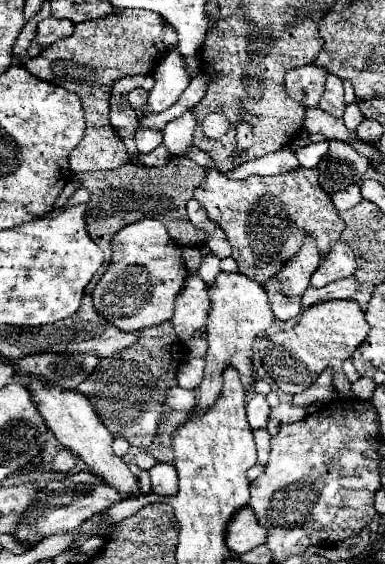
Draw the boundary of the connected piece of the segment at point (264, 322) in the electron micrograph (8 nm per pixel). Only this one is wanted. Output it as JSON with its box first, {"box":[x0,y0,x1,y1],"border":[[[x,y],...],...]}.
{"box":[194,271,274,413],"border":[[[220,271],[216,275],[214,283],[208,283],[208,297],[210,297],[210,309],[206,319],[206,341],[208,341],[208,353],[206,353],[206,369],[204,379],[198,387],[198,403],[194,407],[196,413],[206,411],[220,395],[222,389],[222,371],[226,365],[232,365],[238,369],[244,389],[248,391],[252,387],[252,343],[254,339],[270,327],[274,321],[266,291],[262,285],[252,281],[250,277],[242,273],[224,273]]]}

